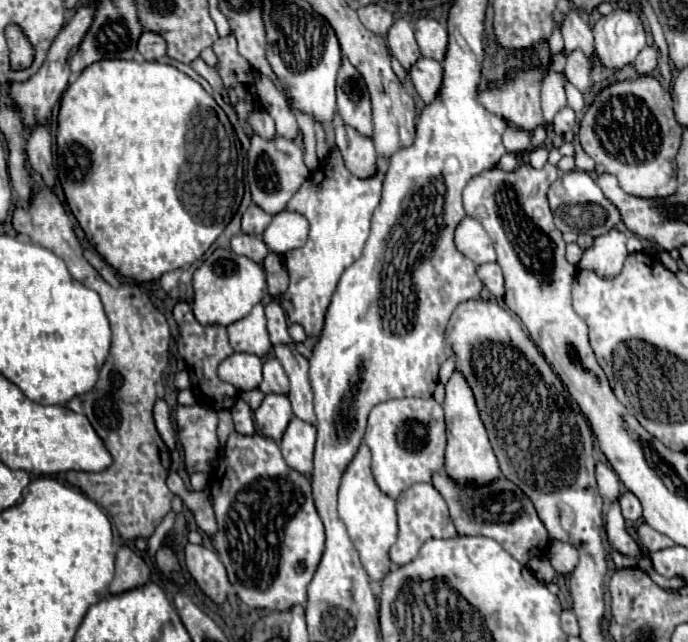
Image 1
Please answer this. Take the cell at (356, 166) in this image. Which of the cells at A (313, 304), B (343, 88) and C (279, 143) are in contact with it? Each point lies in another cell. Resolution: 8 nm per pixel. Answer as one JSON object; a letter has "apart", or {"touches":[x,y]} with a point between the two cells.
{"A":{"touches":[349,169]},"B":{"touches":[355,129]},"C":"apart"}

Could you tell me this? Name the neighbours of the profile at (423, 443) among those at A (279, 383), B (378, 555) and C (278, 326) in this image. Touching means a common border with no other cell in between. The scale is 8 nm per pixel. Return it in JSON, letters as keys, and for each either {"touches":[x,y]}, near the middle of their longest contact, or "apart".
{"A":"apart","B":{"touches":[373,474]},"C":"apart"}

